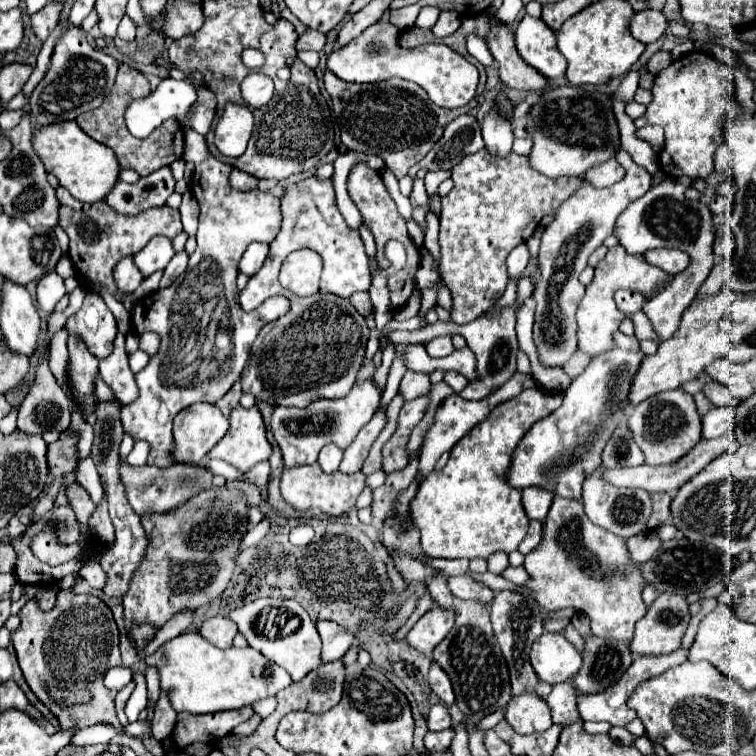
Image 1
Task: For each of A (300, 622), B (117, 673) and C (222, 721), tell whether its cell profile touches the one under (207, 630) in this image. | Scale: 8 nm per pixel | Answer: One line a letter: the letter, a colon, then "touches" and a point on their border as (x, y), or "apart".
A: touches (233, 622)
B: apart
C: apart

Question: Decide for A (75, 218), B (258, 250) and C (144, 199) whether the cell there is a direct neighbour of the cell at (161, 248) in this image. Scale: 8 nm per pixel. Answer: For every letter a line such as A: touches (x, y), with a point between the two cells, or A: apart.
A: touches (150, 239)
B: apart
C: apart

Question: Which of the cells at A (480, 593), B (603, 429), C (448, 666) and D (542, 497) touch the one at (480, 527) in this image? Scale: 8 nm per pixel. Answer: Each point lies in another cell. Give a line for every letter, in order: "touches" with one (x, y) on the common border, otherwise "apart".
A: apart
B: touches (520, 442)
C: touches (448, 558)
D: touches (523, 506)

